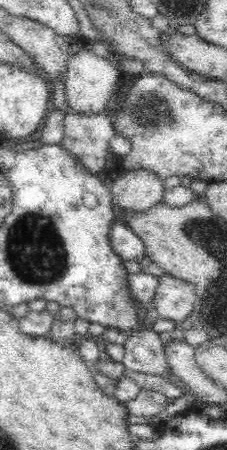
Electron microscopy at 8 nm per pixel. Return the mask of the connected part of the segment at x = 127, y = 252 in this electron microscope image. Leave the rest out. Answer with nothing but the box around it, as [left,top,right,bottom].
[110,220,144,260]

